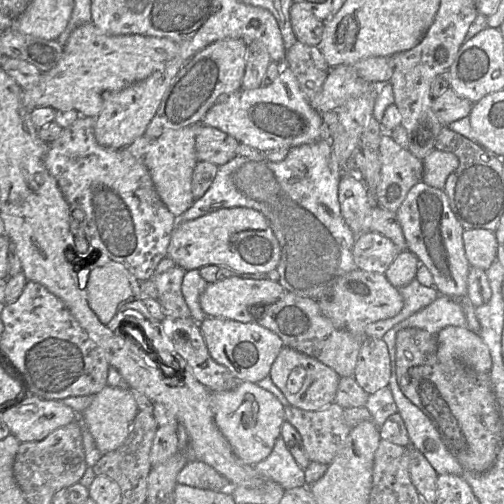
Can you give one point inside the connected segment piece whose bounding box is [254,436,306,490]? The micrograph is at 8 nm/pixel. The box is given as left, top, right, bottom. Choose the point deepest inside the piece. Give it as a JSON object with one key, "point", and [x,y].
{"point":[280,466]}

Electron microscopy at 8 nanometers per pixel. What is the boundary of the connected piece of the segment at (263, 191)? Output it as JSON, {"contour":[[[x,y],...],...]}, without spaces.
{"contour":[[[326,128],[325,138],[290,149],[281,162],[271,162],[264,153],[259,153],[250,157],[235,156],[226,164],[218,166],[210,188],[177,217],[177,221],[194,220],[222,208],[246,207],[259,211],[267,219],[280,246],[281,258],[276,268],[280,275],[278,282],[285,291],[319,300],[328,294],[338,277],[355,269],[353,247],[357,236],[344,221],[338,200],[338,185],[342,173]]]}

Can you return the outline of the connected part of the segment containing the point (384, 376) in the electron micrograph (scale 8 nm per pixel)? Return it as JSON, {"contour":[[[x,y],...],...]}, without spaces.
{"contour":[[[363,337],[353,378],[368,394],[387,387],[391,376],[390,356],[382,339]]]}

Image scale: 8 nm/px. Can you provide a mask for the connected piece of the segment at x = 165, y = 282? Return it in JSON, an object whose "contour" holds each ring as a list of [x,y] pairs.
{"contour":[[[174,265],[162,274],[154,274],[152,279],[157,289],[157,300],[166,315],[177,318],[191,317],[189,308],[182,294],[181,284],[185,270]]]}

